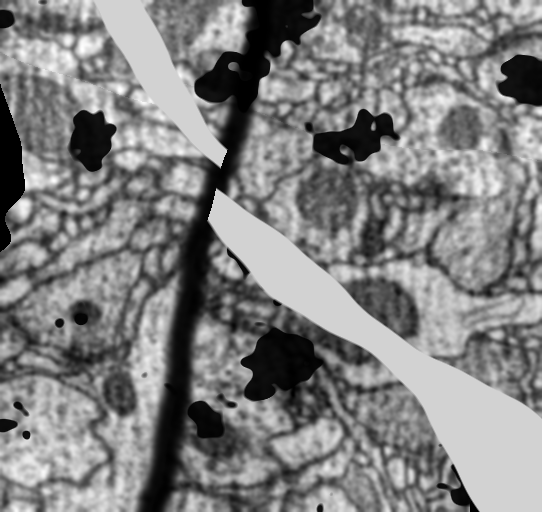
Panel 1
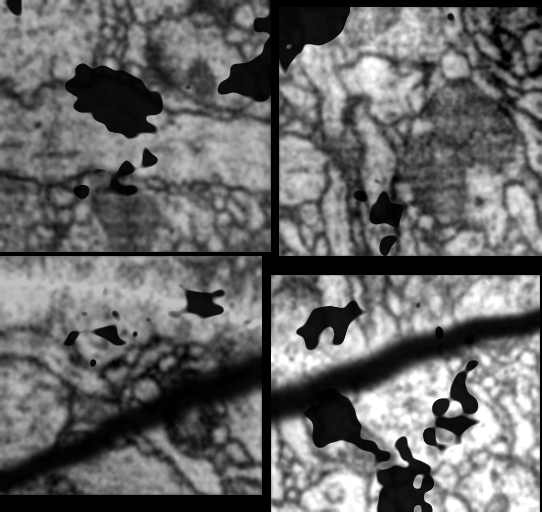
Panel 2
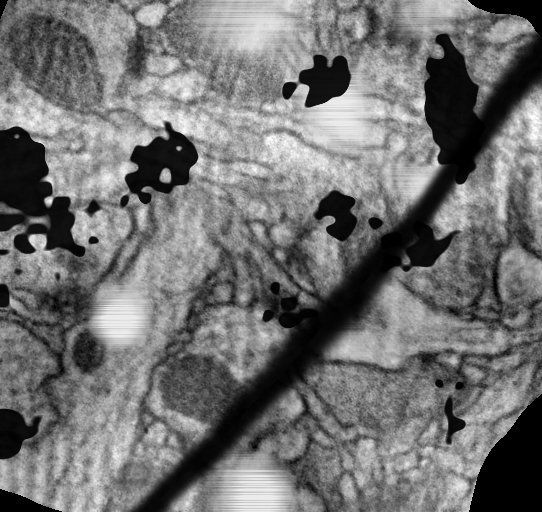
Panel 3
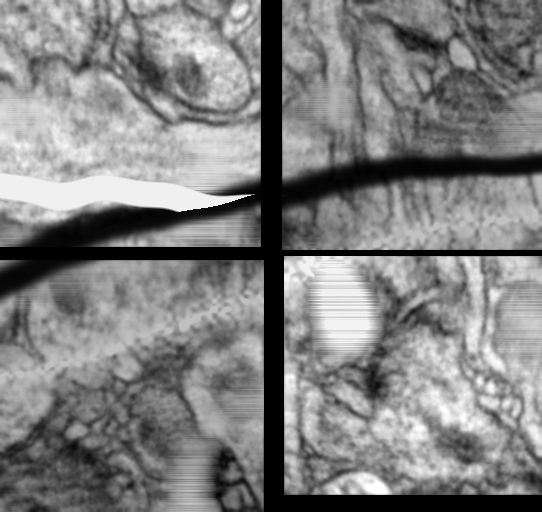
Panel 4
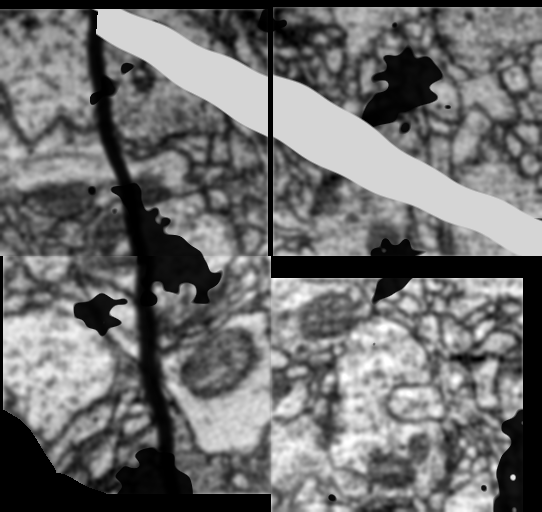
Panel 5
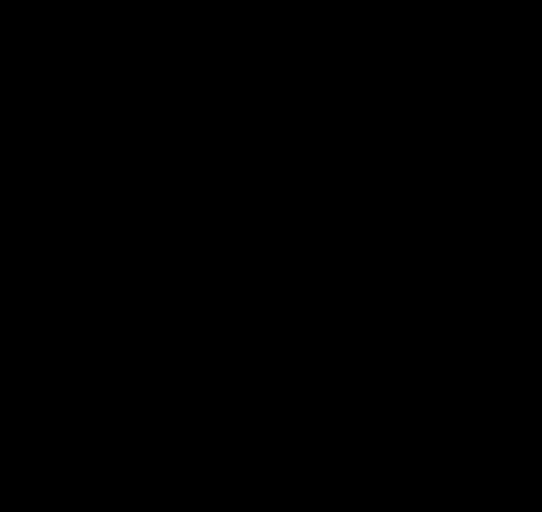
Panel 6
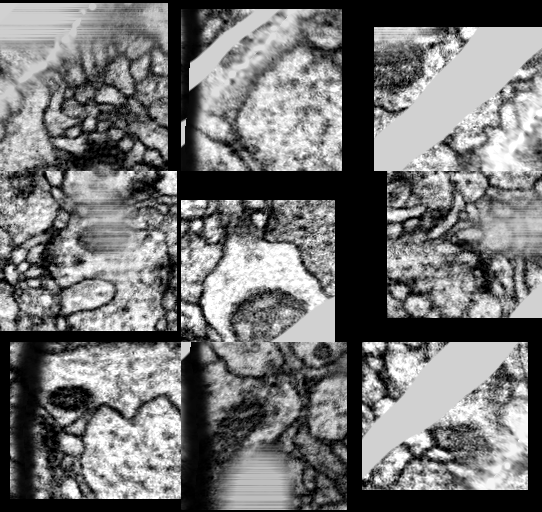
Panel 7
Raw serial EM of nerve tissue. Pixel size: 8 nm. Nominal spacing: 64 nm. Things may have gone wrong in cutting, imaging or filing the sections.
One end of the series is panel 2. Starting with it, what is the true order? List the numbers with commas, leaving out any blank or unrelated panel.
2, 4, 3, 1, 7, 5

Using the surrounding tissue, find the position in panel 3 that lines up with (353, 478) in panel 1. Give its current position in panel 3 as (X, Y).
(314, 461)

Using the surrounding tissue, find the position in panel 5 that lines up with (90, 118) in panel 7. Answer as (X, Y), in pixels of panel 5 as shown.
(294, 52)

